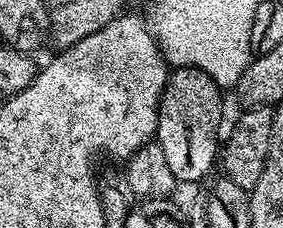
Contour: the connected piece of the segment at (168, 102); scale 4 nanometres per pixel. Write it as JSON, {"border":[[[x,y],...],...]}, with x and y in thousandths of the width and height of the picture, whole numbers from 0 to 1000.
{"border":[[[629,289],[601,320],[597,346],[583,355],[583,399],[569,412],[569,452],[562,456],[562,491],[555,496],[555,579],[548,614],[576,649],[576,671],[587,684],[590,719],[604,737],[604,754],[625,776],[629,803],[654,807],[654,798],[696,798],[739,741],[749,737],[753,711],[770,706],[774,693],[774,605],[767,623],[767,566],[781,553],[781,412],[788,412],[784,382],[760,368],[760,351],[746,351],[746,333],[731,333],[731,316],[717,316],[703,298],[675,298],[671,289]]]}

